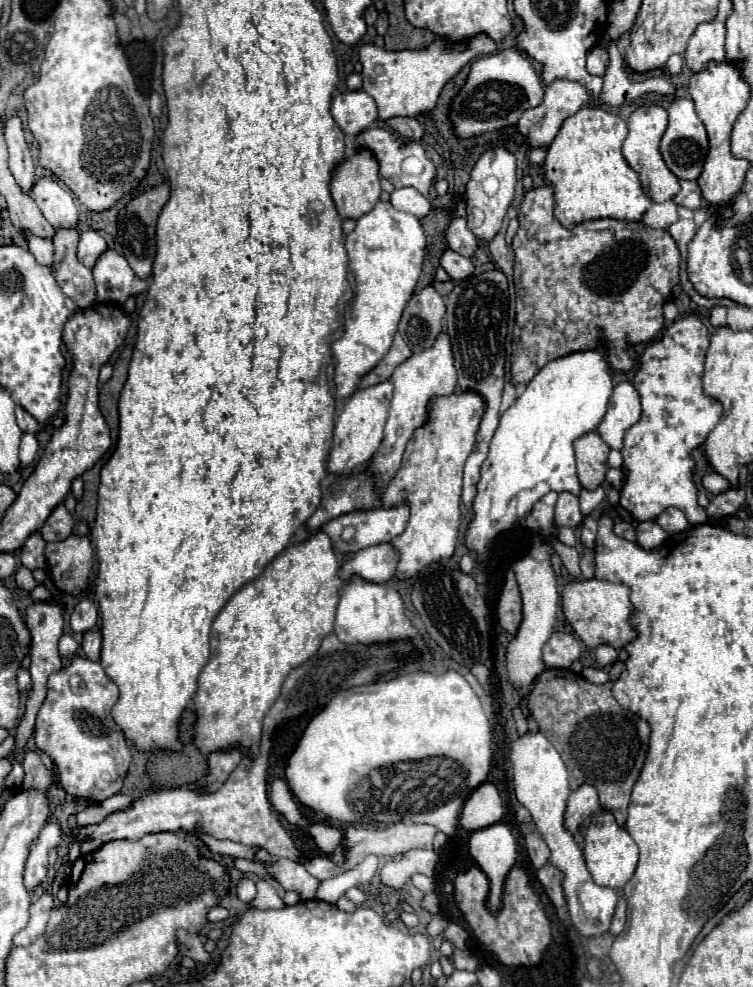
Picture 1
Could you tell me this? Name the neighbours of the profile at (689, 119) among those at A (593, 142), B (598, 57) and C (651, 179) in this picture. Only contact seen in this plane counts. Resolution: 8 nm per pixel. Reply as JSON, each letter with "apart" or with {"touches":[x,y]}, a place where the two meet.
{"A":"apart","B":"apart","C":{"touches":[660,149]}}

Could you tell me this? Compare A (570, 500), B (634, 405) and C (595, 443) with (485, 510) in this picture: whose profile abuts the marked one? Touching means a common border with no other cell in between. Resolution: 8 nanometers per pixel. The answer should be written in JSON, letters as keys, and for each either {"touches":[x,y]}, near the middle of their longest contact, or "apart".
{"A":{"touches":[568,492]},"B":{"touches":[606,408]},"C":{"touches":[574,454]}}

